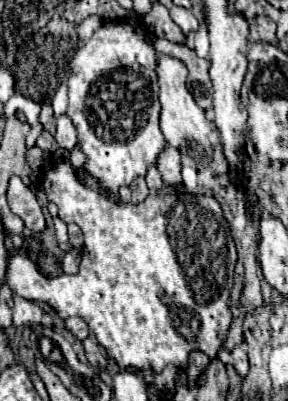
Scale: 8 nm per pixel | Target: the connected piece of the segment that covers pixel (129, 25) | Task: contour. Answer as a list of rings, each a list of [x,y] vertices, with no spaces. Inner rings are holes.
[[[136,17],[104,23],[70,61],[66,115],[78,131],[76,145],[88,159],[84,169],[114,195],[122,185],[130,187],[136,177],[144,177],[166,147],[158,121],[156,63],[158,53],[148,43],[144,23]]]

